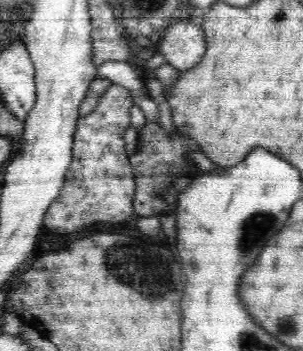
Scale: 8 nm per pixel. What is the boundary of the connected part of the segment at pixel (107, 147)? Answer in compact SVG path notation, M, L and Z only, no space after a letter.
M112 86L91 112L77 121L73 158L66 172L64 189L54 205L47 209L43 220L43 227L48 231L64 235L95 222L124 224L133 216L136 182L123 138L130 125L132 105L129 90Z

